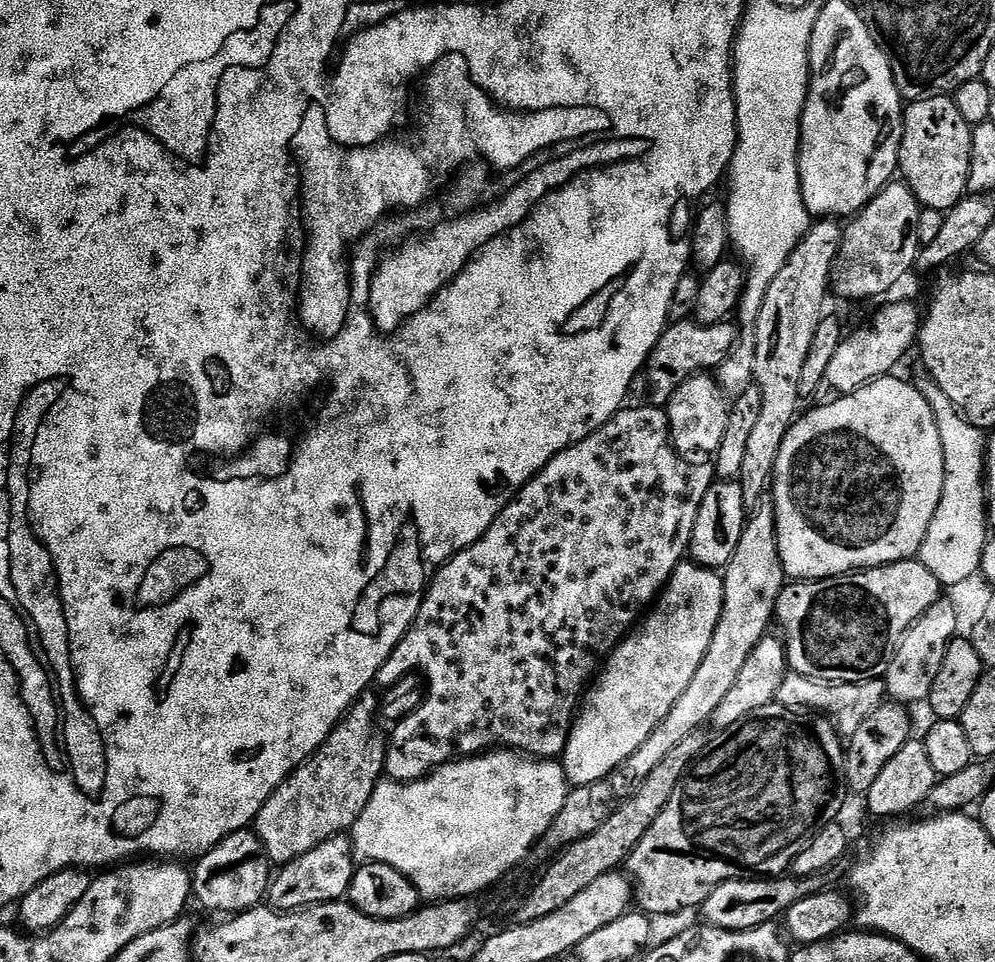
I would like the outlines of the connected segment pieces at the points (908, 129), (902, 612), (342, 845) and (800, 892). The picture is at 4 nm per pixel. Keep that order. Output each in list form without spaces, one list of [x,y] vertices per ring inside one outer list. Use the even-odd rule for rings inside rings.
[[[951,95],[914,100],[905,107],[898,172],[925,209],[948,214],[958,201],[965,199],[968,175],[974,165],[972,130],[973,125],[962,118]]]
[[[913,558],[903,560],[902,562],[894,562],[893,564],[884,564],[880,568],[866,568],[858,572],[849,572],[847,576],[833,576],[831,580],[806,580],[803,582],[788,582],[780,592],[780,597],[776,599],[775,619],[779,622],[779,631],[782,633],[786,655],[788,657],[788,667],[791,671],[796,672],[800,676],[805,676],[807,680],[822,680],[826,684],[858,684],[861,679],[867,677],[868,672],[872,672],[880,663],[885,663],[884,655],[899,641],[900,637],[920,620],[926,610],[930,610],[930,606],[934,606],[936,601],[941,599],[942,586],[938,582],[938,578],[934,578],[934,574],[930,570],[926,570],[926,566],[921,564],[919,559]]]
[[[347,839],[327,840],[314,850],[283,865],[275,873],[268,889],[267,903],[278,912],[298,912],[301,908],[309,908],[311,904],[329,904],[332,900],[343,901],[348,895],[348,887],[352,885],[352,877],[355,876],[357,869],[353,845]]]
[[[819,877],[790,878],[741,878],[739,880],[727,880],[711,889],[701,904],[700,914],[703,914],[705,923],[717,928],[734,929],[744,931],[763,927],[772,922],[787,908],[794,904],[803,903],[806,897],[815,895],[822,890]]]

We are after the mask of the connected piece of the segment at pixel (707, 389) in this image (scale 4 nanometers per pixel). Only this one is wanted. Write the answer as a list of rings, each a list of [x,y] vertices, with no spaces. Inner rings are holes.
[[[697,373],[689,377],[672,396],[666,411],[669,422],[669,435],[673,447],[682,454],[694,456],[696,452],[719,451],[728,429],[728,408],[726,396],[719,385],[719,381],[705,373]],[[690,452],[690,453],[688,453]]]

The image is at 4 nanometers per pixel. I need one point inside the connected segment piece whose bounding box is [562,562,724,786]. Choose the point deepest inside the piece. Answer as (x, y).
(645, 675)

